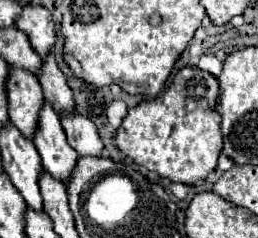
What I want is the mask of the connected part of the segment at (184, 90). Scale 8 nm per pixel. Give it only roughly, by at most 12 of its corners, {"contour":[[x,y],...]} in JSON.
{"contour":[[177,71],[129,109],[115,143],[193,185],[217,167],[219,83]]}

